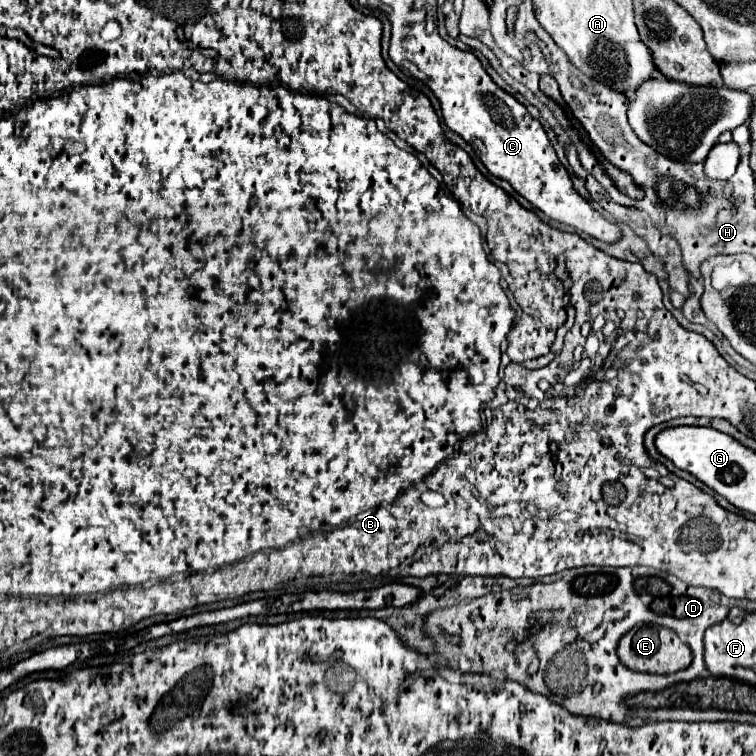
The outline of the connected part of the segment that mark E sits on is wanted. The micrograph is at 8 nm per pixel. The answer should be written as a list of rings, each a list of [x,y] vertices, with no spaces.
[[[642,624],[642,626],[634,626],[620,638],[618,658],[624,666],[628,666],[630,670],[636,670],[636,672],[670,674],[670,672],[678,672],[678,670],[686,668],[692,662],[692,652],[686,644],[682,644],[678,634],[672,632],[670,628],[656,626],[656,624]]]

